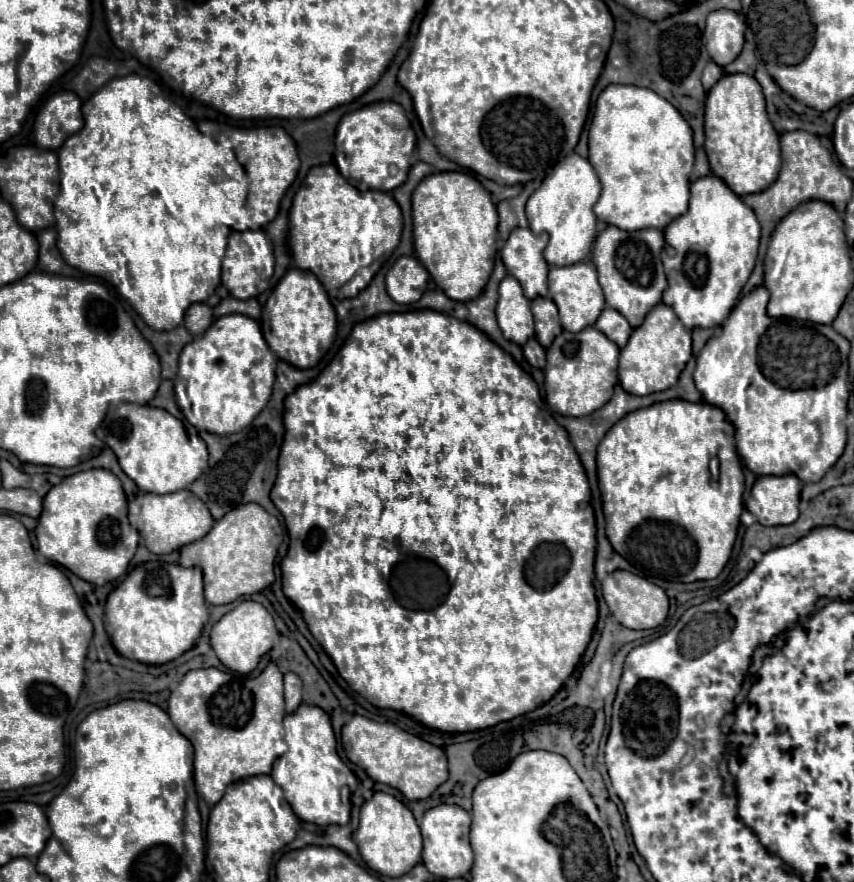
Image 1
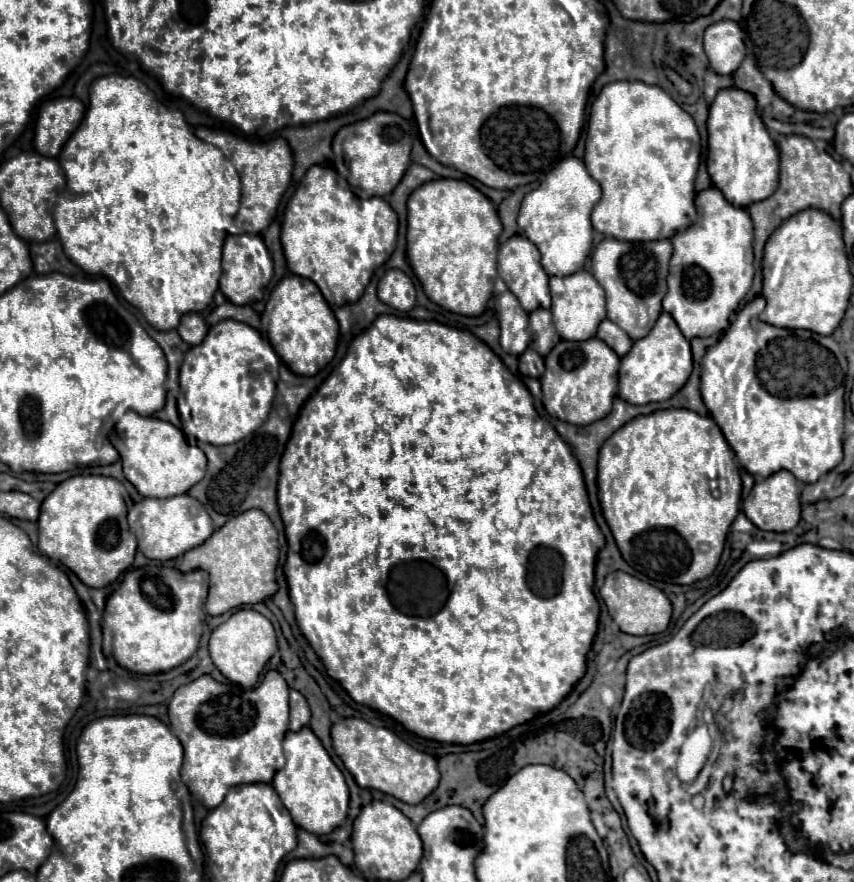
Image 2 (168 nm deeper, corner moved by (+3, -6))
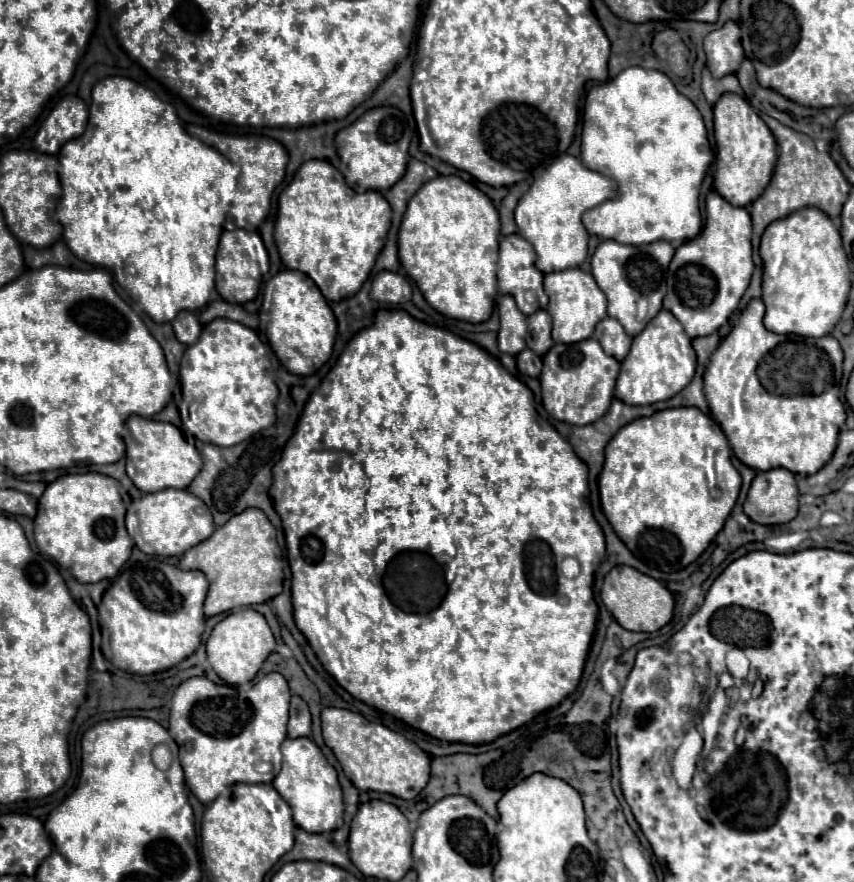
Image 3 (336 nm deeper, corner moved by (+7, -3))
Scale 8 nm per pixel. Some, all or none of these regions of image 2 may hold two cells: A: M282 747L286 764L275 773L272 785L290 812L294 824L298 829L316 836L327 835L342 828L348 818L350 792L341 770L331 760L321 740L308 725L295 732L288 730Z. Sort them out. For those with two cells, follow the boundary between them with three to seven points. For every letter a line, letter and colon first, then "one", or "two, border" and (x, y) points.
A: one

